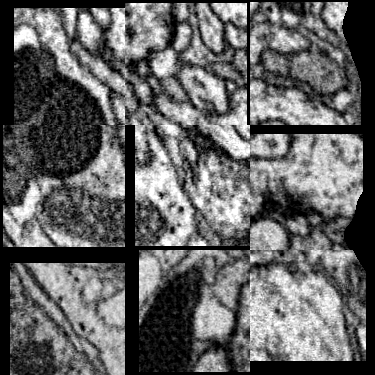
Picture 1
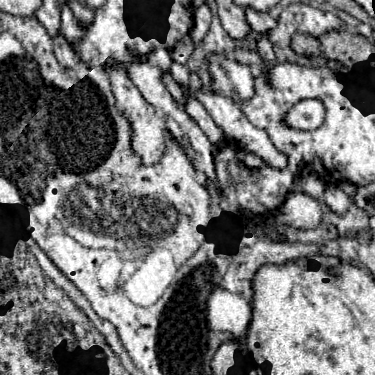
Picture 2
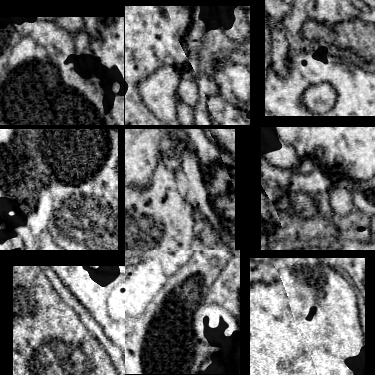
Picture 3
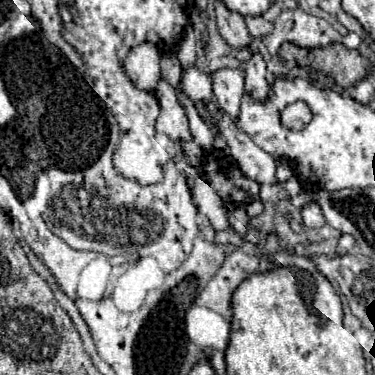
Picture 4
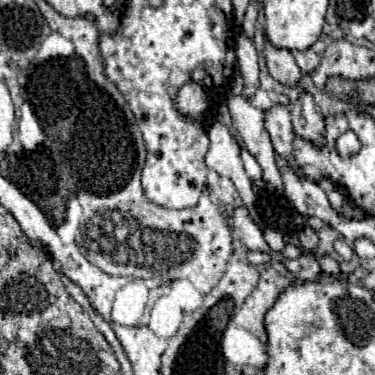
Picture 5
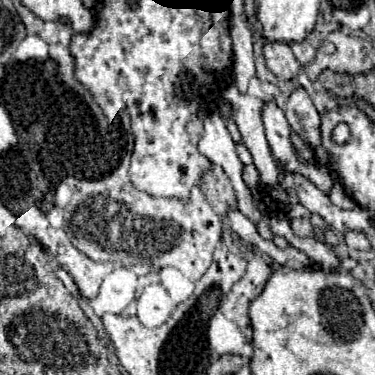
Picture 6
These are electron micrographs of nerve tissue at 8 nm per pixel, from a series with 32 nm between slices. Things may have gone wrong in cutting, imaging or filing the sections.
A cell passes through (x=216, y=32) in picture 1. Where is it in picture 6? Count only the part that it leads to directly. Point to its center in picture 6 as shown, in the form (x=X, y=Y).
(x=279, y=58)

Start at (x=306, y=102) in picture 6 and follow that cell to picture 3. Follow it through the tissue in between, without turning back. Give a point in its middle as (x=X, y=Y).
(x=280, y=45)

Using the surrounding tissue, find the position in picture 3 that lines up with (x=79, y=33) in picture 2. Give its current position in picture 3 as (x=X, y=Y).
(x=102, y=38)

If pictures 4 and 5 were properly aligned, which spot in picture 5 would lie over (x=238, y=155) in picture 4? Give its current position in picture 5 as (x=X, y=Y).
(x=289, y=187)

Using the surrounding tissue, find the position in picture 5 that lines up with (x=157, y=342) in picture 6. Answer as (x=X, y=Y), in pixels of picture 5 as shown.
(x=170, y=356)

